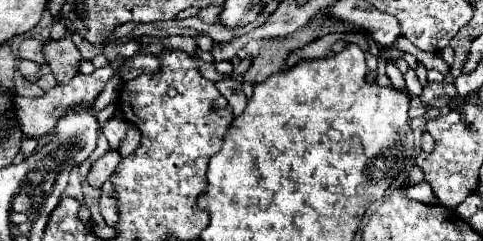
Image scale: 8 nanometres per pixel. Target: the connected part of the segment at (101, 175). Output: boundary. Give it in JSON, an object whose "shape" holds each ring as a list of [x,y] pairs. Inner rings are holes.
{"shape":[[[108,151],[108,153],[102,155],[98,161],[92,163],[86,181],[88,181],[92,187],[102,187],[102,183],[110,179],[110,175],[114,173],[114,169],[116,169],[116,165],[118,165],[120,161],[122,161],[122,157],[120,157],[118,151]]]}

